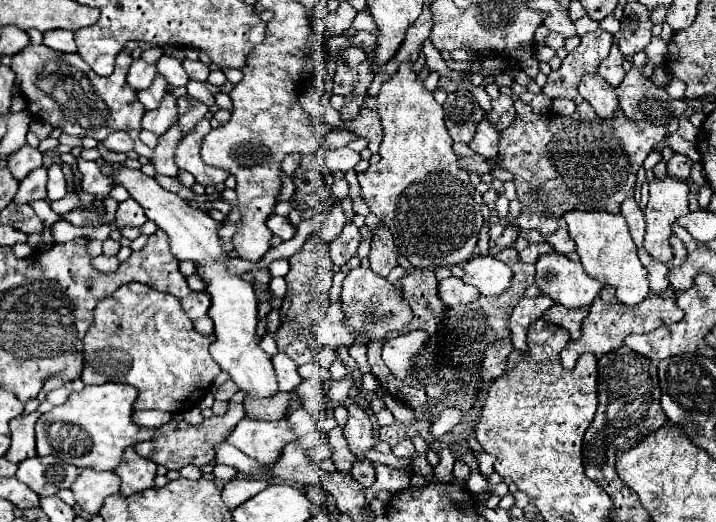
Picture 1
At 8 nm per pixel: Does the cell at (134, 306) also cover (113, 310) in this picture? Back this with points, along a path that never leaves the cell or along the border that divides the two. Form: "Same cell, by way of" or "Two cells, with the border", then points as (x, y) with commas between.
Same cell, by way of (123, 310)

